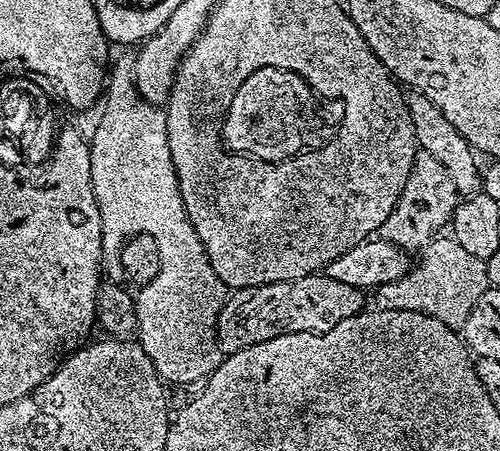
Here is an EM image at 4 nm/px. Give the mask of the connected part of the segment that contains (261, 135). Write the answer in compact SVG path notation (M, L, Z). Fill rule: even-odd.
M260 63L260 67L252 67L236 83L232 99L224 106L220 128L216 131L216 143L220 143L217 153L236 159L236 163L268 163L268 167L280 167L280 163L296 163L304 155L328 151L344 135L344 123L348 123L348 99L340 91L320 91L296 67Z

